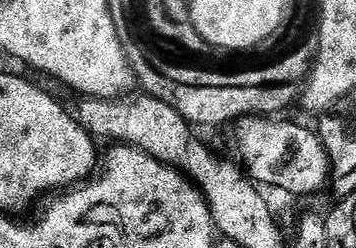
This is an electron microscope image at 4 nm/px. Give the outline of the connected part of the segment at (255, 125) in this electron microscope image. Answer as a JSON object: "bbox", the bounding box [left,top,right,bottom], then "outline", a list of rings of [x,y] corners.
{"bbox":[235,116,329,196],"outline":[[[247,116],[245,120],[235,121],[236,144],[244,159],[243,167],[257,185],[269,184],[292,196],[312,196],[329,183],[328,152],[313,129],[311,132],[300,124],[291,124],[284,119]]]}

